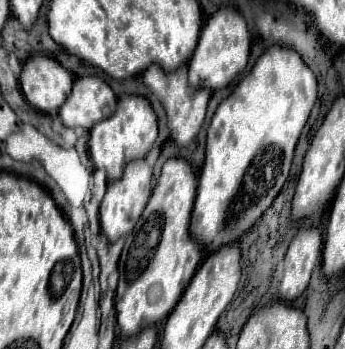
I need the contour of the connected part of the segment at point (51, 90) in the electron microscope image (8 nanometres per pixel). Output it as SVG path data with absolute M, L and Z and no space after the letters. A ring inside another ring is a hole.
M30 57L20 75L20 89L26 101L40 113L56 113L72 91L74 77L52 57Z

